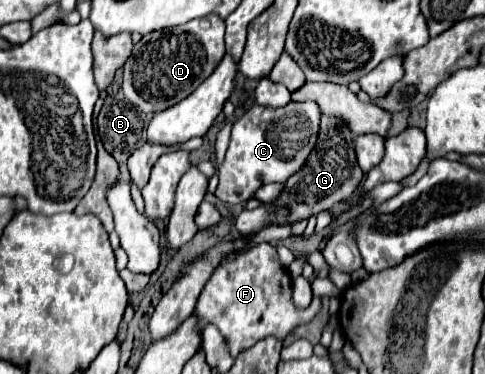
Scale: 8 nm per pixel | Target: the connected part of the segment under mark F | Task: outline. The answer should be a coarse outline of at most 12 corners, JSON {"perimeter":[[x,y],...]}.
{"perimeter":[[259,243],[215,269],[195,313],[231,355],[283,341],[321,308],[293,307],[291,277]]}

